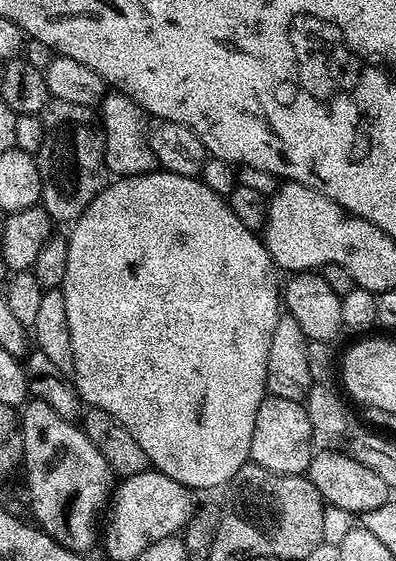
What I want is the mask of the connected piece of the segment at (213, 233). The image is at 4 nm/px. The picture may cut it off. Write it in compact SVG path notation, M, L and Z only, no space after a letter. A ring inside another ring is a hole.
M163 169L151 171L148 175L125 175L109 182L107 187L90 201L90 205L80 214L80 218L71 224L70 234L68 235L68 256L66 257L66 277L62 284L62 290L66 297L66 321L70 321L70 345L74 345L74 386L79 393L81 400L88 407L97 407L106 413L110 413L126 429L130 429L130 437L142 445L146 453L149 464L155 470L161 471L166 477L178 481L182 486L189 489L196 487L220 487L231 484L233 477L242 469L242 465L250 459L250 437L254 433L254 417L258 417L260 403L266 398L266 384L268 382L268 354L270 353L270 337L274 337L274 325L280 320L282 314L282 291L279 286L275 287L277 268L272 259L268 256L268 251L264 247L263 238L257 232L246 229L238 217L228 208L228 201L225 196L214 193L205 183L200 182L199 178L190 175L179 175L170 173Z

